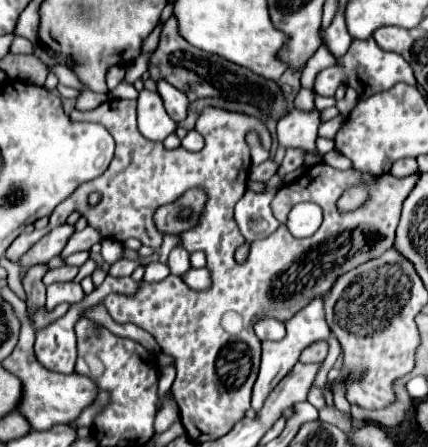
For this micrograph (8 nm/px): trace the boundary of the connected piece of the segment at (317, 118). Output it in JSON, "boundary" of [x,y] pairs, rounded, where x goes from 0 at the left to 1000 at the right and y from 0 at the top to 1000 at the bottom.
{"boundary":[[[685,239],[657,271],[647,275],[647,306],[657,329],[699,329],[736,342],[741,289],[750,280],[750,248],[699,248]]]}

